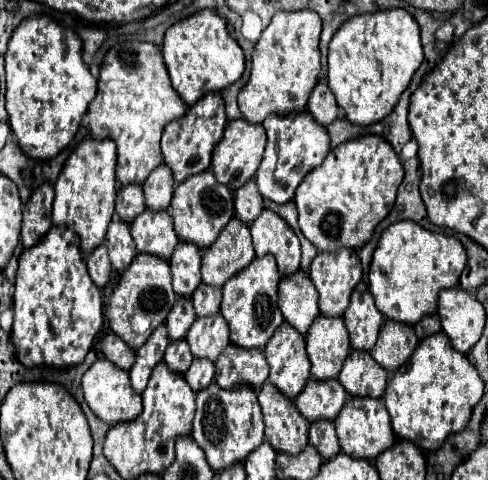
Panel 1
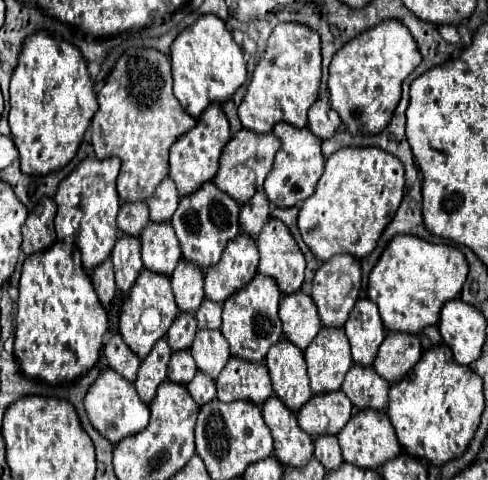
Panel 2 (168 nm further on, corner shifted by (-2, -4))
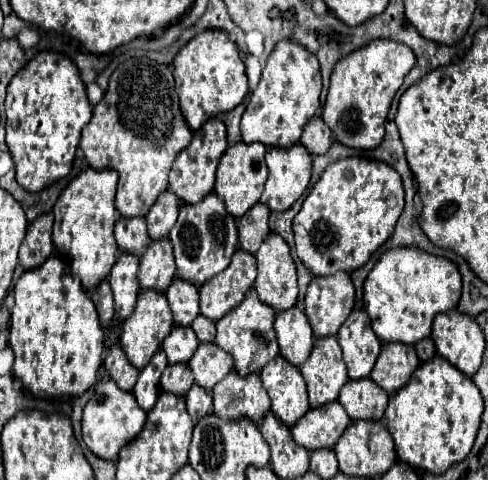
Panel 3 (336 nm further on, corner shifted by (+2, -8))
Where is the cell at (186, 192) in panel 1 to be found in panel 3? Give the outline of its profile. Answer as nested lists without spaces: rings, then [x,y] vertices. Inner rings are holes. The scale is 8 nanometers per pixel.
[[[210,192],[196,204],[184,204],[168,238],[174,246],[176,276],[196,284],[198,288],[206,280],[228,268],[232,254],[238,250],[236,218],[226,210],[224,202],[214,192]]]

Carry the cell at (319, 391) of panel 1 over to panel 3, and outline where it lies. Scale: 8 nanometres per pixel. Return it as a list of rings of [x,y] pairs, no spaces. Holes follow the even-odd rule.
[[[330,402],[320,408],[310,408],[294,426],[292,436],[294,440],[308,448],[334,448],[342,432],[348,428],[350,416],[346,414],[340,402]]]

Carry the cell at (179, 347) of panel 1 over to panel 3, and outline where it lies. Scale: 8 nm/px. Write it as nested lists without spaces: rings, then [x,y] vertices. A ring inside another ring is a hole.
[[[168,364],[162,374],[160,384],[162,384],[164,392],[184,396],[188,392],[188,388],[194,384],[194,376],[192,376],[188,364]]]

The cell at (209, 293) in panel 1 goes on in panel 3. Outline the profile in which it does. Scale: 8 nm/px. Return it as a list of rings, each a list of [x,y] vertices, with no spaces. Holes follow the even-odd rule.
[[[200,314],[200,316],[192,322],[192,330],[196,332],[196,336],[198,336],[200,342],[214,342],[214,336],[216,336],[216,322]]]

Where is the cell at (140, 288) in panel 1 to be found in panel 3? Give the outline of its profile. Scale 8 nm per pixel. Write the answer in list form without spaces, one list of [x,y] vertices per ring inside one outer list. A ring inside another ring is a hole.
[[[140,290],[138,300],[136,300],[136,308],[134,312],[124,320],[122,324],[122,334],[120,334],[120,346],[124,348],[128,360],[140,370],[144,368],[144,364],[148,364],[148,360],[154,356],[154,352],[162,346],[162,340],[168,336],[168,332],[172,330],[172,312],[168,306],[168,300],[164,294],[156,292],[156,290]]]

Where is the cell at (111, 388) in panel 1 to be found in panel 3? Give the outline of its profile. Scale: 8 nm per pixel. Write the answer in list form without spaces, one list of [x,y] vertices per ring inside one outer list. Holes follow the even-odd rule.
[[[112,380],[96,386],[96,394],[88,400],[82,414],[82,438],[86,446],[96,452],[100,458],[116,460],[120,448],[136,438],[146,422],[146,412],[136,404],[132,392],[120,390]]]

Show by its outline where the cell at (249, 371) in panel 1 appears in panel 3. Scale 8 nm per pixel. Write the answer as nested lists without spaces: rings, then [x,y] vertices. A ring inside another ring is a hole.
[[[236,370],[228,372],[212,388],[212,398],[214,412],[222,418],[250,418],[252,422],[260,422],[270,410],[270,398],[258,372],[244,378]]]

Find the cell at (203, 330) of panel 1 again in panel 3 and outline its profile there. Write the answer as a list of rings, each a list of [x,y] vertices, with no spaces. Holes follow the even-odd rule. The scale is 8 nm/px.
[[[200,342],[188,366],[196,378],[196,384],[210,392],[210,388],[218,384],[232,370],[234,360],[214,342]]]

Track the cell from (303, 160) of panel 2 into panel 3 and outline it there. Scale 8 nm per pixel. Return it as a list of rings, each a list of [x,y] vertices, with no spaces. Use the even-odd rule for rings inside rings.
[[[298,142],[298,144],[290,146],[290,148],[270,148],[266,152],[266,164],[268,164],[270,174],[268,174],[268,180],[266,180],[260,202],[268,204],[270,210],[284,212],[306,192],[306,188],[310,184],[310,174],[312,174],[312,156]]]

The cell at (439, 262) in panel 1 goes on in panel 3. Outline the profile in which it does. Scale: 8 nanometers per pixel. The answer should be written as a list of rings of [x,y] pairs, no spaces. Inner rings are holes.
[[[412,246],[392,248],[380,256],[364,282],[364,308],[380,340],[416,344],[430,336],[432,320],[438,312],[456,308],[460,288],[460,272],[452,260]]]

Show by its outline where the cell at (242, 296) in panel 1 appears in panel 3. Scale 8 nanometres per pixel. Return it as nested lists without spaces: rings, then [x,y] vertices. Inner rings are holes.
[[[252,288],[234,310],[230,310],[226,316],[222,316],[216,322],[218,334],[216,334],[214,342],[222,350],[232,354],[234,370],[240,376],[248,376],[252,372],[262,370],[264,364],[268,364],[270,360],[274,360],[278,356],[278,340],[274,334],[274,316],[276,316],[276,310],[268,304],[262,304],[256,290]]]

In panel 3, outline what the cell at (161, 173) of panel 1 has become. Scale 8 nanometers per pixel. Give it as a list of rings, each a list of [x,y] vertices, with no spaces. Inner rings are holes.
[[[166,190],[158,196],[154,206],[146,214],[146,224],[148,224],[148,234],[152,240],[166,238],[168,232],[172,230],[172,224],[176,222],[176,212],[178,212],[178,198]]]

